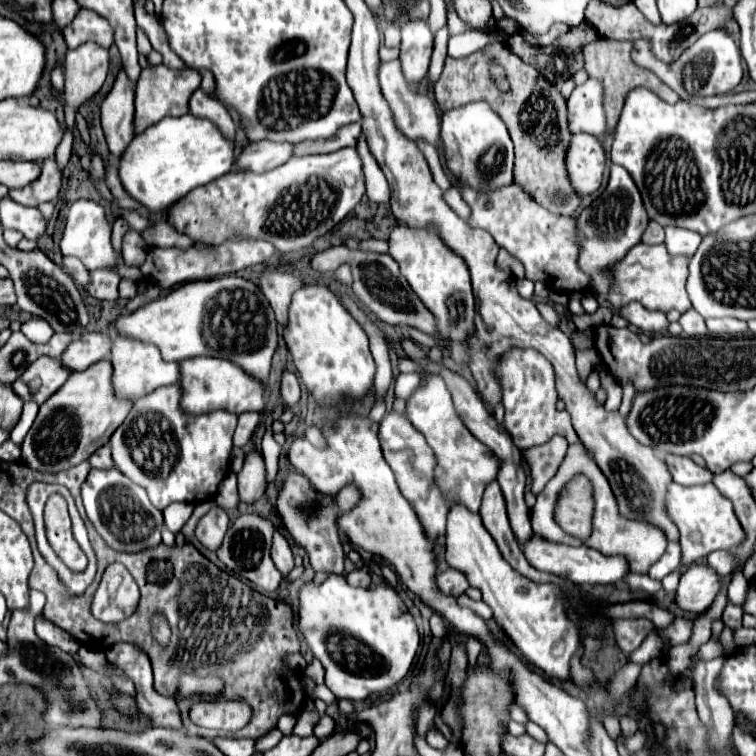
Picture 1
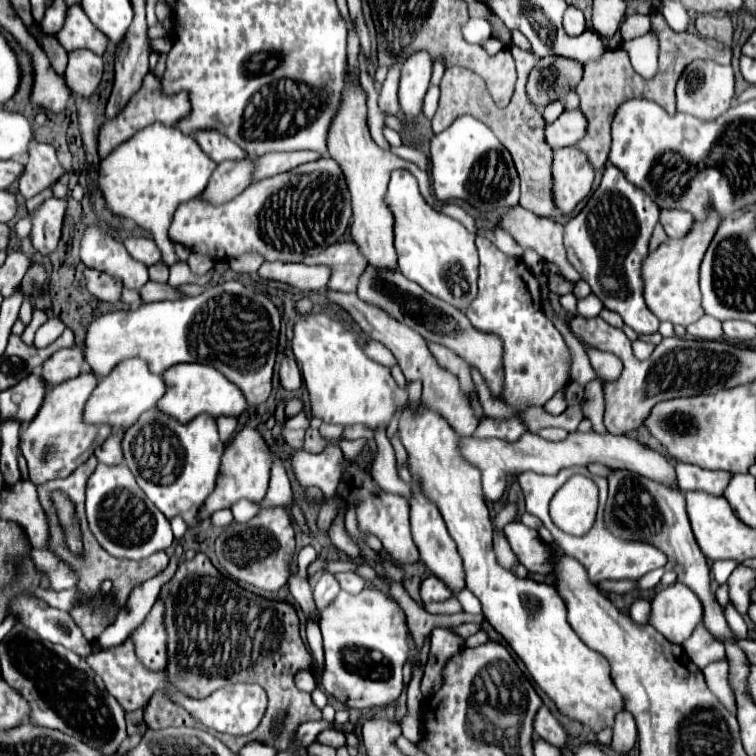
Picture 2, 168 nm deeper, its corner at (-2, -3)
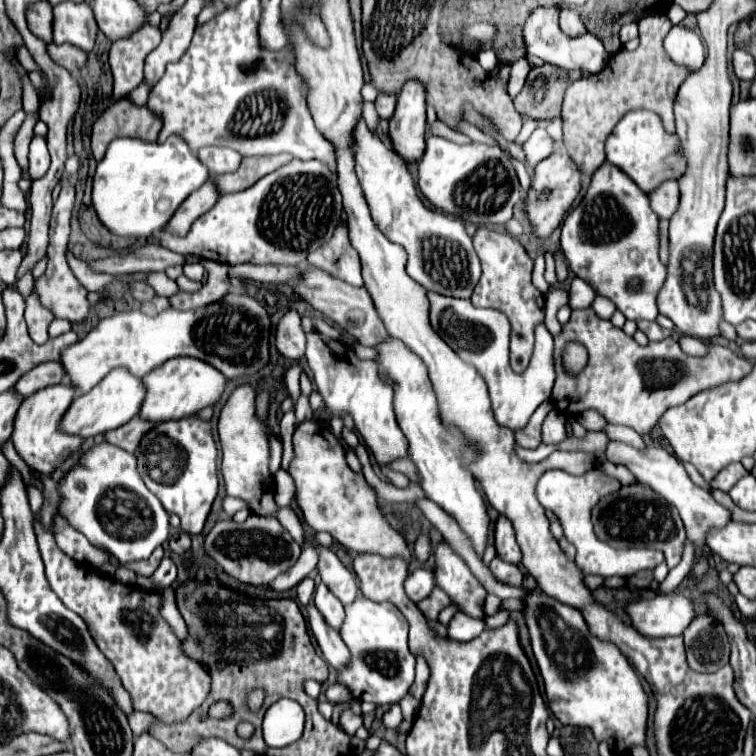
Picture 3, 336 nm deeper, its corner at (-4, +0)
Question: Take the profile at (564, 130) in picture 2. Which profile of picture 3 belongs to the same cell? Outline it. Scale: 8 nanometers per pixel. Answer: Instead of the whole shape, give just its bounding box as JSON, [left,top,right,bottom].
[524,129,554,165]

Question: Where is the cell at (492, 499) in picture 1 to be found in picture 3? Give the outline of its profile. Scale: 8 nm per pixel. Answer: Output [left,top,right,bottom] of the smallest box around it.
[490,557,522,585]

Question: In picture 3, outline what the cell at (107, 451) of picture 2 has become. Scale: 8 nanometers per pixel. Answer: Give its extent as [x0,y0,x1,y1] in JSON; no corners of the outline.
[106,417,154,453]

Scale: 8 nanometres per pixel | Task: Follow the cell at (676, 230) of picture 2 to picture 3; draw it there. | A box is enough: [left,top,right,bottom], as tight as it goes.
[648,181,680,219]

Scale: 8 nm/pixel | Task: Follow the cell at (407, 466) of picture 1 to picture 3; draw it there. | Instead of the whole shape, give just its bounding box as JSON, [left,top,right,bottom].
[436,543,486,619]

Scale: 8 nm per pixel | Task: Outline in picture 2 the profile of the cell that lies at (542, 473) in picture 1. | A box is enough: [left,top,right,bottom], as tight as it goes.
[460,432,676,502]

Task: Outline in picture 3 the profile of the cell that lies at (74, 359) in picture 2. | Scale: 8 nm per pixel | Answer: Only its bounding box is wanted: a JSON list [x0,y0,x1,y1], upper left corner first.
[14,361,64,397]

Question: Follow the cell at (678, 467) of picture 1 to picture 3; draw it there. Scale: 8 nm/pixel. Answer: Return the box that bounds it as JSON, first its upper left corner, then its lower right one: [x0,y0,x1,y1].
[710,463,748,493]

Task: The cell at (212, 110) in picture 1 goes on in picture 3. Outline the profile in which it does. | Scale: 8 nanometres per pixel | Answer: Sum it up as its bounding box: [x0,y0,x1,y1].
[198,147,242,175]

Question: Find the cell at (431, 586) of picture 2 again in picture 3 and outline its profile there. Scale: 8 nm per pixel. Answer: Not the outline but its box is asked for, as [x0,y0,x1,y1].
[404,569,434,603]

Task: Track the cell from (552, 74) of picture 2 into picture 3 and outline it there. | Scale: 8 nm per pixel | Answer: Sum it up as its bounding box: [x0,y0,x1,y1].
[514,81,568,121]

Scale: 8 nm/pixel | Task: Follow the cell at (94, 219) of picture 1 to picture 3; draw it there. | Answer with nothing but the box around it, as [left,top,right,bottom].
[146,273,180,297]

